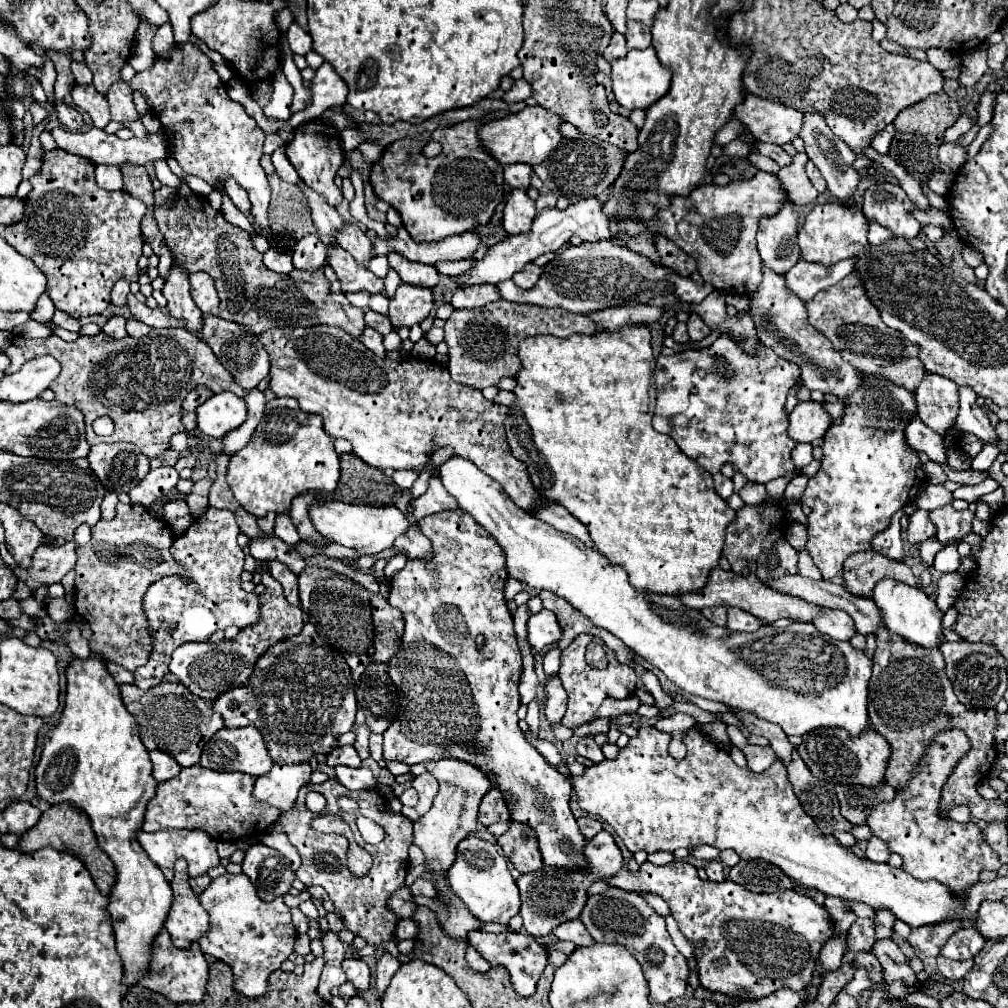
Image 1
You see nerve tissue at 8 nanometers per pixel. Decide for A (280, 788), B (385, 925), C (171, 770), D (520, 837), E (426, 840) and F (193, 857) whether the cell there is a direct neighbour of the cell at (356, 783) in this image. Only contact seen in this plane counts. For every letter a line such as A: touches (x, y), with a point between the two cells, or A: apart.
A: apart
B: touches (353, 790)
C: apart
D: apart
E: apart
F: apart

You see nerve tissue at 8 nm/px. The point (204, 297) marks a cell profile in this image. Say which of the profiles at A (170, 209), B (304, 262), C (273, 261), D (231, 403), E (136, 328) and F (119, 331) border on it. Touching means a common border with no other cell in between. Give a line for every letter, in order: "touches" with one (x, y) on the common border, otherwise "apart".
A: touches (214, 284)
B: apart
C: apart
D: apart
E: apart
F: apart

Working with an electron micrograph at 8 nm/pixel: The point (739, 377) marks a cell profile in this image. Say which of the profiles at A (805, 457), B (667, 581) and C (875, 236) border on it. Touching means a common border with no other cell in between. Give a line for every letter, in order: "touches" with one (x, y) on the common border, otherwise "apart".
A: touches (792, 457)
B: touches (666, 433)
C: apart

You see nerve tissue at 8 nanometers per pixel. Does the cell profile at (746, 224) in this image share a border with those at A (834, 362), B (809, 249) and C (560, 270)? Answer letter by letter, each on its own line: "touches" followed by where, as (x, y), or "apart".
A: touches (760, 281)
B: apart
C: touches (710, 284)

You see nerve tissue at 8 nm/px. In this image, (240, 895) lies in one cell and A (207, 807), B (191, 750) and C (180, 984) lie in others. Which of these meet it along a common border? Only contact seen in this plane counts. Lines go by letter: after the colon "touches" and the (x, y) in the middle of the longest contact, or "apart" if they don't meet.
A: apart
B: apart
C: touches (200, 948)

